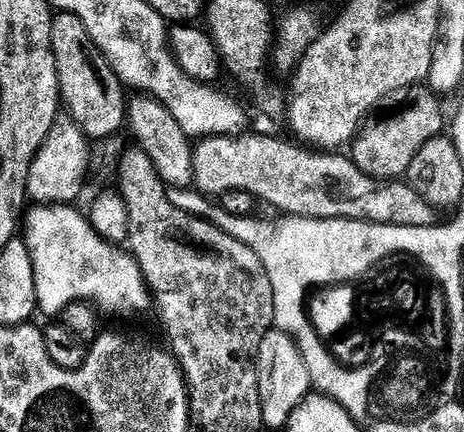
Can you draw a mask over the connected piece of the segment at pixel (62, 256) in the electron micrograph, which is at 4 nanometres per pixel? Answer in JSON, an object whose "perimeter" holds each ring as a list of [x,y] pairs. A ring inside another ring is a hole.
{"perimeter":[[[37,204],[24,215],[23,239],[28,246],[40,313],[60,315],[73,302],[91,302],[105,316],[141,314],[148,306],[150,309],[151,291],[132,253],[101,238],[77,208],[73,204]]]}

